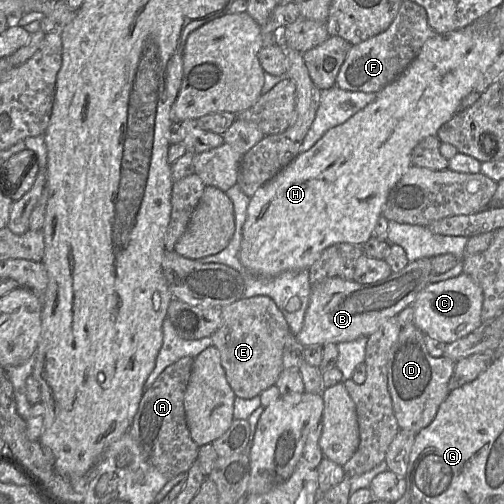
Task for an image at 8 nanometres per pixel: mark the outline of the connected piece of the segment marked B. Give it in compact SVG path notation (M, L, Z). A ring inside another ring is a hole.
M432 257L409 262L401 271L374 283L359 283L340 277L326 278L311 285L309 305L297 340L305 347L311 344L339 344L361 336L369 337L386 320L411 306L418 293L429 284Z

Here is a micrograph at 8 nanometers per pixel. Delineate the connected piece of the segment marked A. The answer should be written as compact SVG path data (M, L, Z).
M185 356L161 372L151 387L145 390L128 432L137 442L143 457L168 479L188 472L200 448L192 439L184 408L193 361L194 358Z

